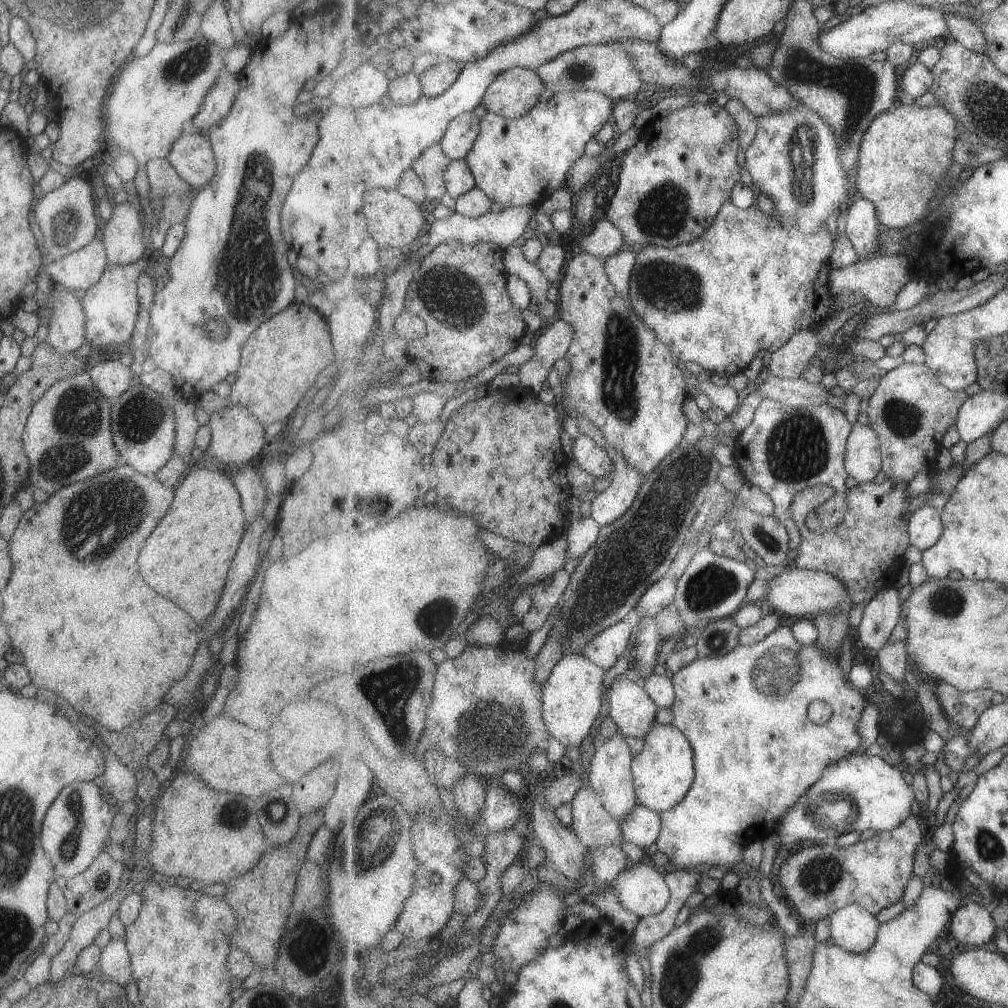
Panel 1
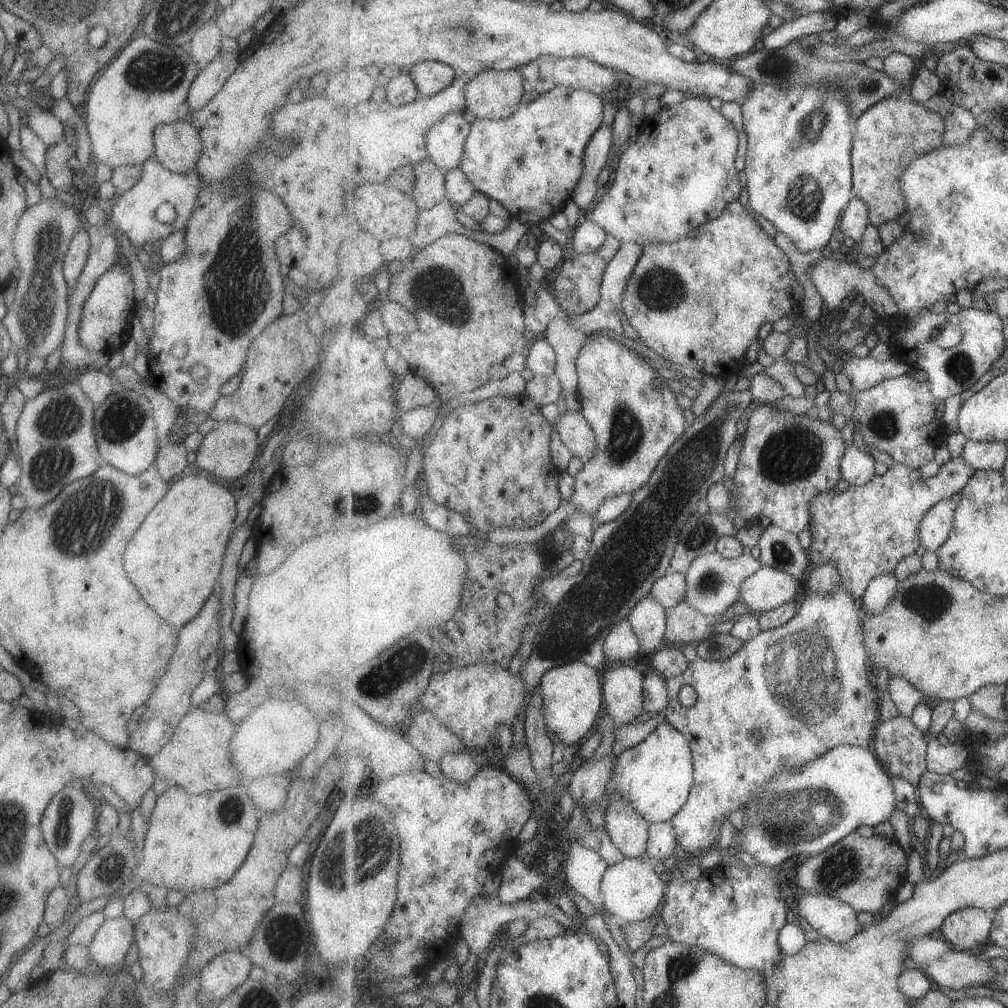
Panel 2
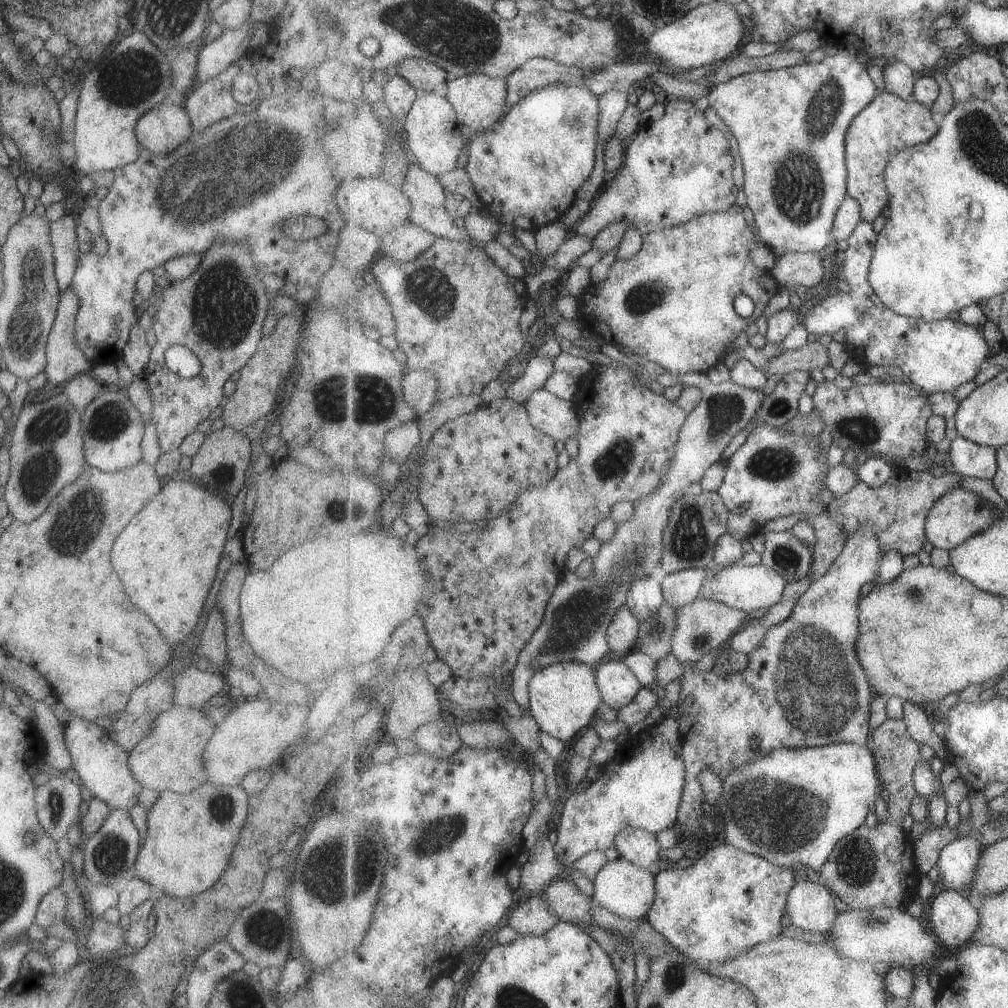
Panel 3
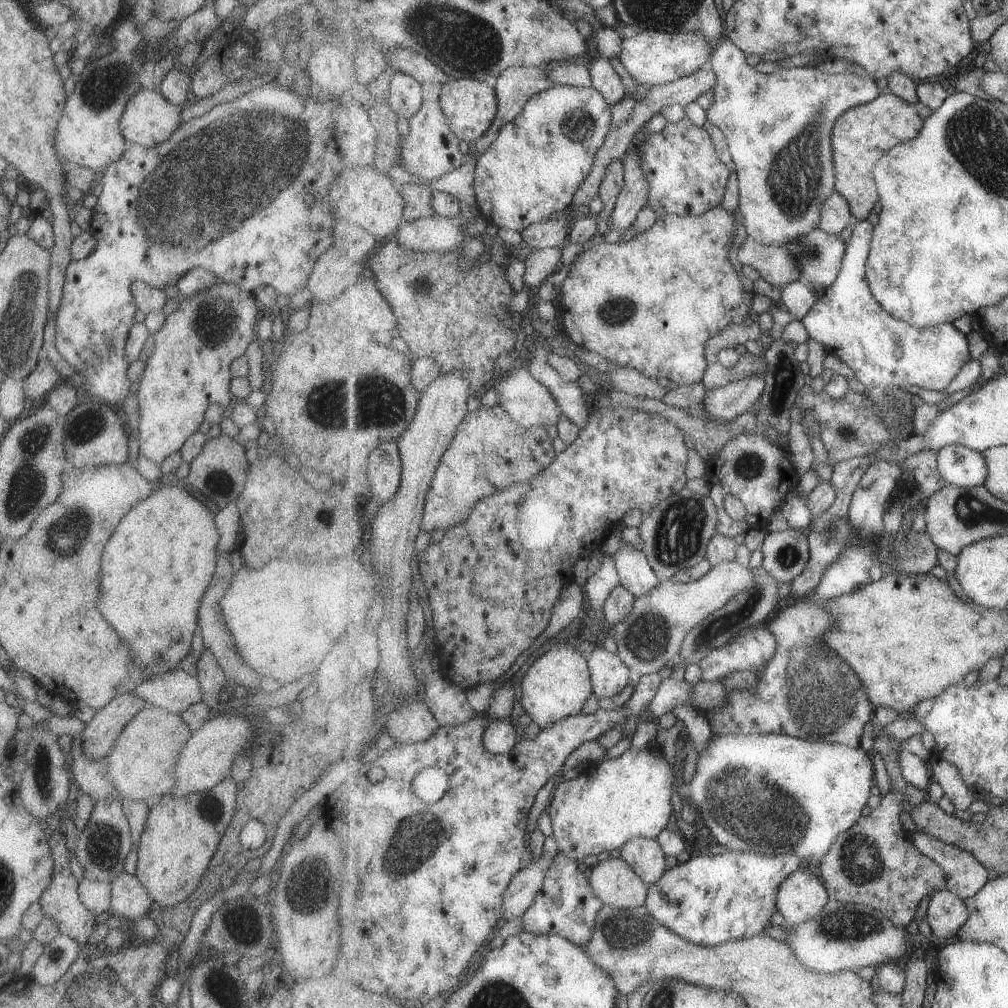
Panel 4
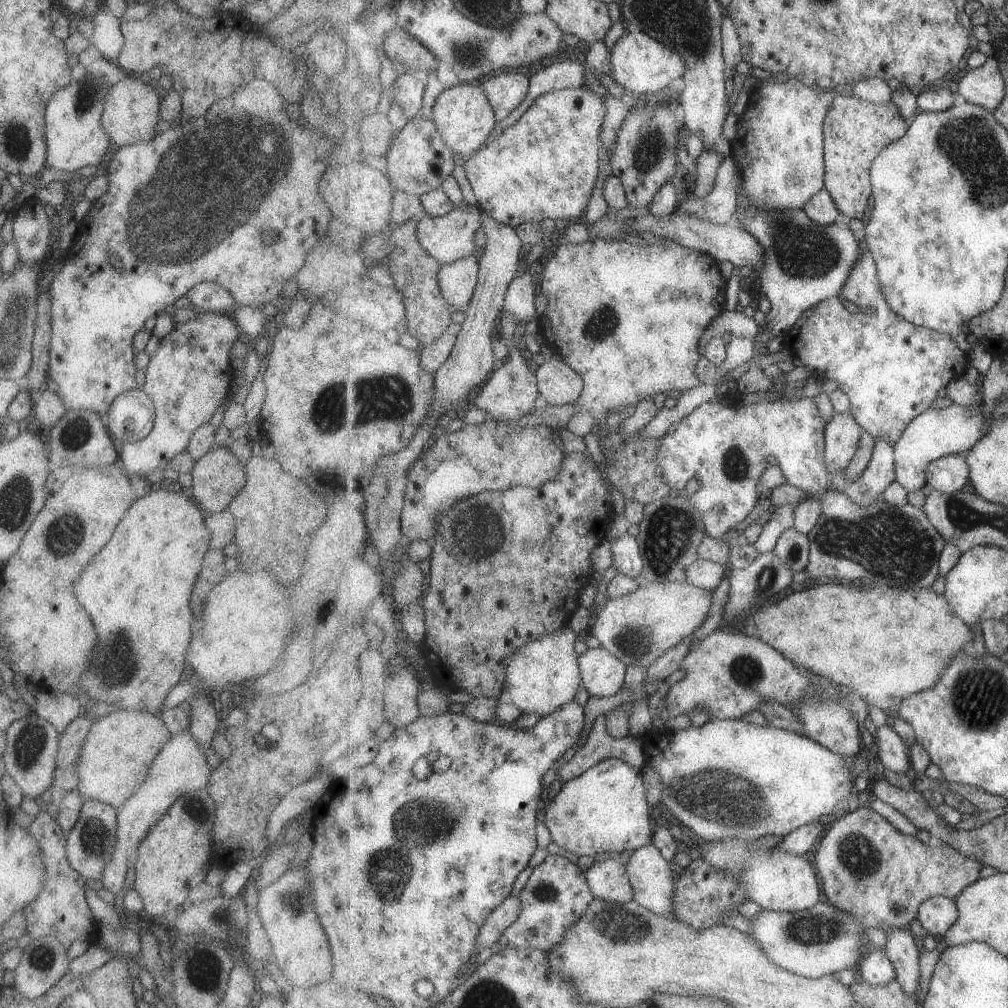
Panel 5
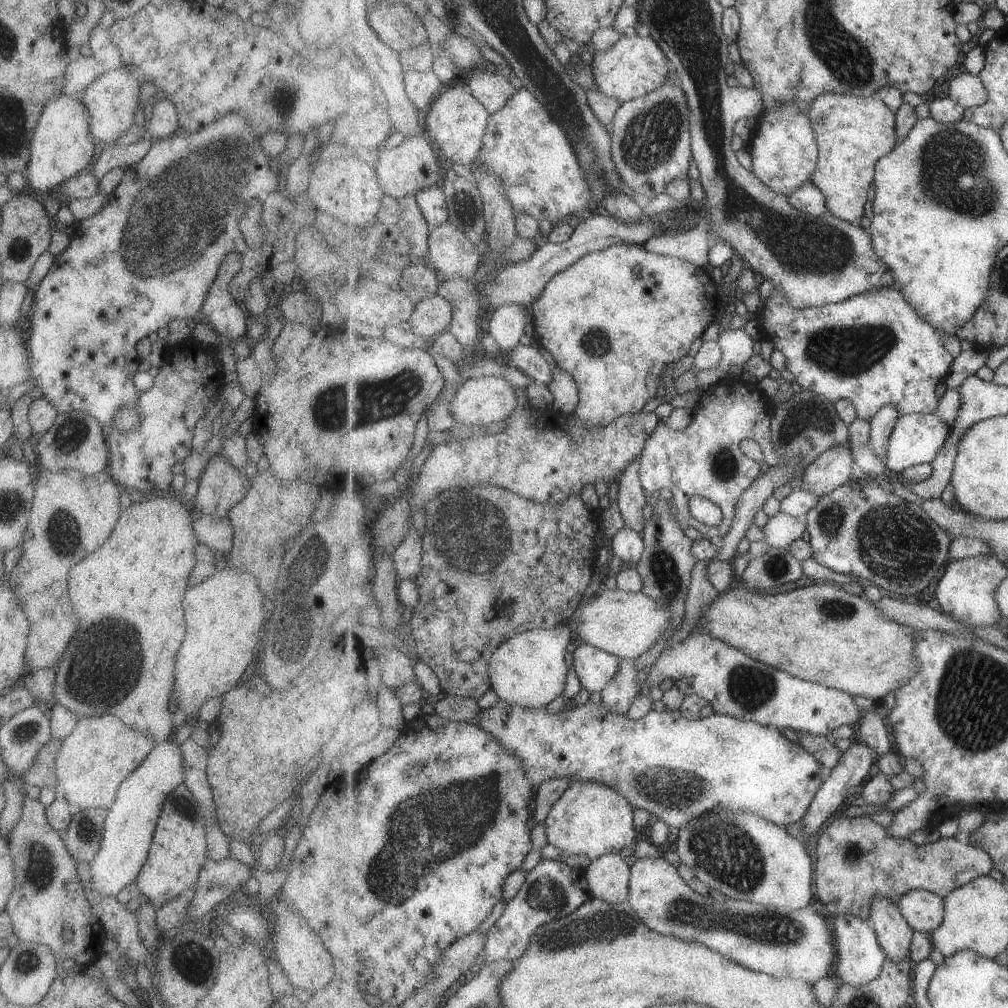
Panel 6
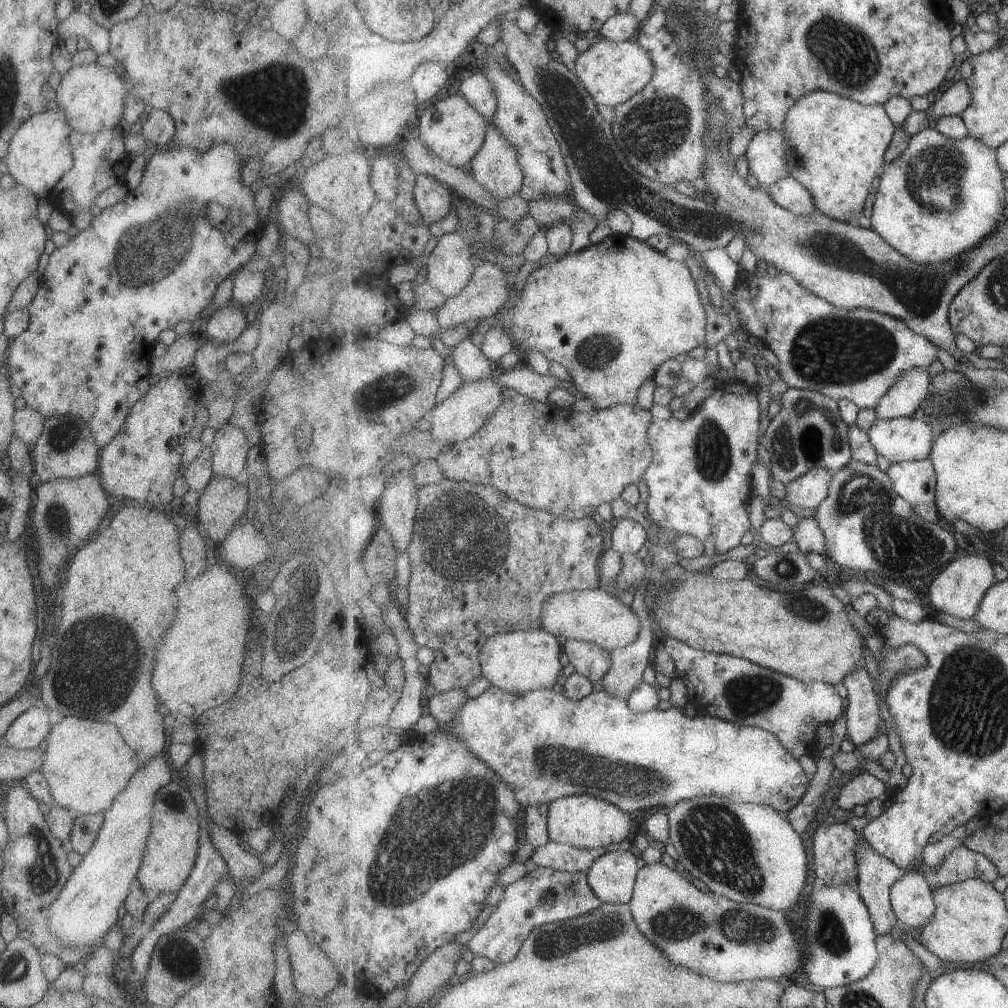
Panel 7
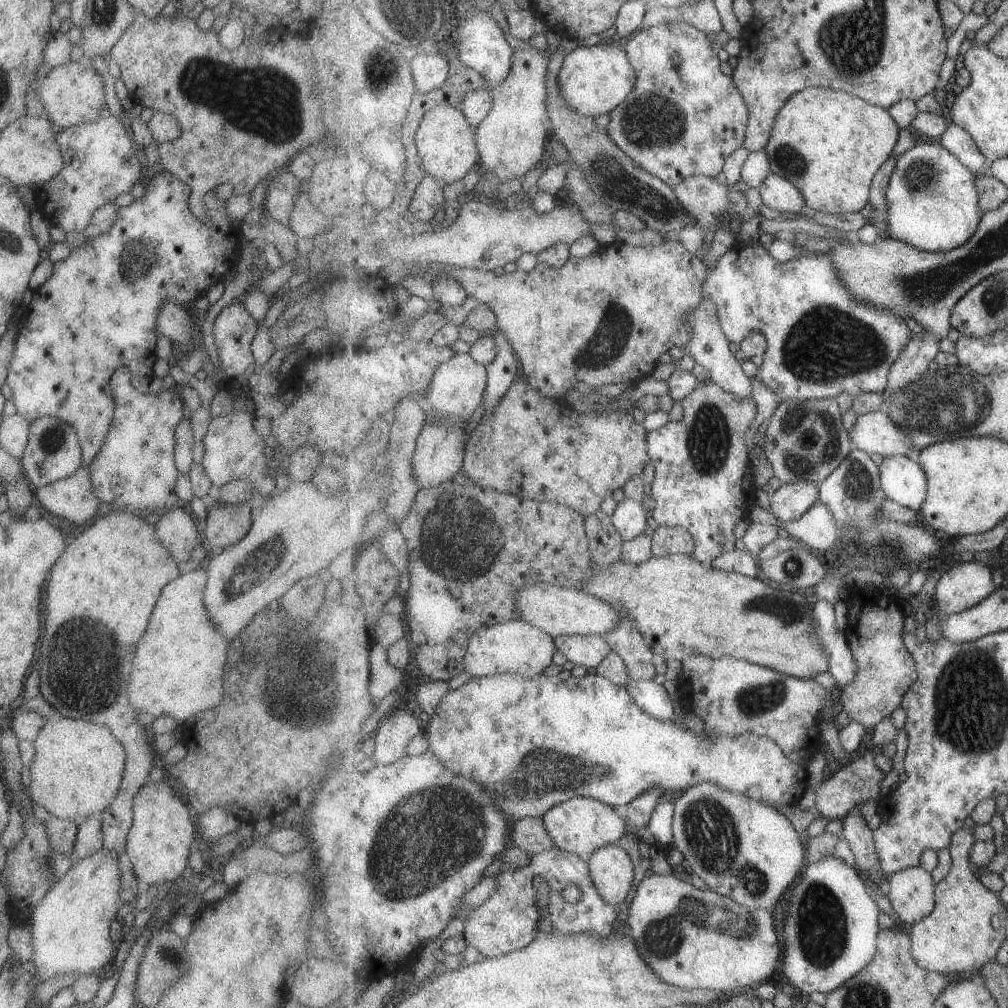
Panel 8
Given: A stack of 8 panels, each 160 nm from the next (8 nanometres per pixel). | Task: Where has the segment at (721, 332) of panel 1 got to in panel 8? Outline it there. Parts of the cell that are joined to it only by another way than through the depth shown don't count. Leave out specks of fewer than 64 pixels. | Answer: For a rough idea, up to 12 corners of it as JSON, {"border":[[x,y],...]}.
{"border":[[676,236],[454,267],[525,380],[640,383],[704,299]]}

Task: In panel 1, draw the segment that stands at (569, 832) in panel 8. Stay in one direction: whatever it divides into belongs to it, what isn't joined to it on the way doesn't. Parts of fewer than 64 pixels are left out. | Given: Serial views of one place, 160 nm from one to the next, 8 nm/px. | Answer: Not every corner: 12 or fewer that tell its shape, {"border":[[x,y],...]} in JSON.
{"border":[[655,722],[632,757],[639,803],[659,814],[685,798],[696,752]]}

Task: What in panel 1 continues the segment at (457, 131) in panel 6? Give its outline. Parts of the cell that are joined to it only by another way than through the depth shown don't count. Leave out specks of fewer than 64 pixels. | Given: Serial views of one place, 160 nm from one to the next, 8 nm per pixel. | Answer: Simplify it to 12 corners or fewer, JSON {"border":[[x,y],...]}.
{"border":[[536,69],[497,76],[482,104],[516,119],[537,106],[546,84]]}

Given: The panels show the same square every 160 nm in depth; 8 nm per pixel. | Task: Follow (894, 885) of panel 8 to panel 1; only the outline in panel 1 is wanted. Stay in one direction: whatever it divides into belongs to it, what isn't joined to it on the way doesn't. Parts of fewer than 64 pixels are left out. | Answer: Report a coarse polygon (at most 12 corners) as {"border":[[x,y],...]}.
{"border":[[974,902],[952,916],[950,930],[967,946],[991,946],[991,912]]}

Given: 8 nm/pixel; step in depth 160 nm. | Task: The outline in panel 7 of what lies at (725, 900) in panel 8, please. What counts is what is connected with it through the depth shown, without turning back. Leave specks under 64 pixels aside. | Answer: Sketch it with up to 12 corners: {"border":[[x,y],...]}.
{"border":[[641,865],[630,902],[671,963],[787,981],[787,912]]}

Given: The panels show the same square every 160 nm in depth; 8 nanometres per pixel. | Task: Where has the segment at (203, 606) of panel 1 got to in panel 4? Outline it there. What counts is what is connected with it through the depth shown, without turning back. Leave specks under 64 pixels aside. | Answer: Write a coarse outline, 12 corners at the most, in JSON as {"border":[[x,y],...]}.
{"border":[[164,483],[121,518],[97,608],[145,681],[190,652],[213,514]]}

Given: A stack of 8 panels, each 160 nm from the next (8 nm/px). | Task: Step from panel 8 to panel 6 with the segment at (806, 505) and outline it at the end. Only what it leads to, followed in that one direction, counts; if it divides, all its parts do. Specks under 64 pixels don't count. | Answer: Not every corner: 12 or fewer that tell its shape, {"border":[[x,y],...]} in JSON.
{"border":[[848,442],[826,450],[800,490],[824,496],[856,473]]}

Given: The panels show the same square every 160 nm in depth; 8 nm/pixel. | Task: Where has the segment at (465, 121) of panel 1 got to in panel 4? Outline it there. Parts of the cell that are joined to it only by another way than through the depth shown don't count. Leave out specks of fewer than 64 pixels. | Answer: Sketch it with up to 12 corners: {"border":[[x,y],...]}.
{"border":[[424,102],[401,141],[401,166],[433,182],[466,148],[439,102]]}

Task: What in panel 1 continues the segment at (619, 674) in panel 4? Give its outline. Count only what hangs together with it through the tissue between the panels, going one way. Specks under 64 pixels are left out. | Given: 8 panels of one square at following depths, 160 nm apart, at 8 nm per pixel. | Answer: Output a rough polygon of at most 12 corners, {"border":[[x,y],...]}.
{"border":[[614,680],[609,714],[645,741],[659,707],[637,681]]}

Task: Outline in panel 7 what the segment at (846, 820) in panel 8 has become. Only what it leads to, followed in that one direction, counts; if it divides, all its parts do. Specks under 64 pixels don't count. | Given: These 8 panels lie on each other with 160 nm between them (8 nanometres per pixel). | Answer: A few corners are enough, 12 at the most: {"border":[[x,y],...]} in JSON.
{"border":[[863,836],[858,889],[878,936],[900,923],[892,887],[905,875]]}

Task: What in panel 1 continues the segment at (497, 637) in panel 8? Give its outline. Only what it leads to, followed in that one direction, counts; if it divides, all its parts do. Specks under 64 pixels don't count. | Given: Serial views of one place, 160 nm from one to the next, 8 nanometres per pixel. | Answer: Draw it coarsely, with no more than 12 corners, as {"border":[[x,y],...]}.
{"border":[[567,653],[543,686],[544,721],[566,748],[601,712],[604,668]]}

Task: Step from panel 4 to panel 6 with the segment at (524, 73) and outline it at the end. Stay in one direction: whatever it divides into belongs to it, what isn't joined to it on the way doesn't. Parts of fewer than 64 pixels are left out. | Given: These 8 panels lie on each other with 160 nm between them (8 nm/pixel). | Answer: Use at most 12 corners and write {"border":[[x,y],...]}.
{"border":[[474,72],[467,89],[492,115],[519,86],[507,76]]}

